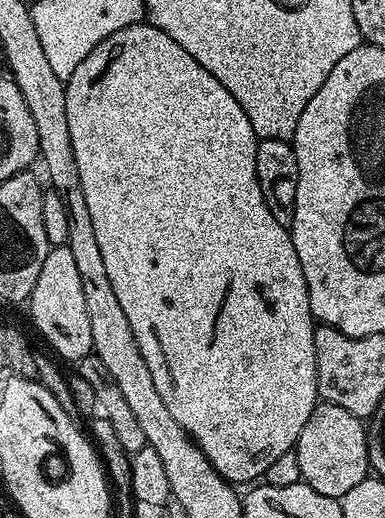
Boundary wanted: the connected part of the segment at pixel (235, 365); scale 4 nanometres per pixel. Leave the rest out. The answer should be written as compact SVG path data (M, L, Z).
M147 21L118 29L118 33L110 33L110 37L106 37L106 41L99 43L94 49L94 53L90 53L90 57L86 57L86 61L82 61L82 65L78 65L78 69L74 69L74 73L64 84L64 91L66 95L66 118L70 129L70 145L73 146L74 161L77 162L78 175L81 177L82 193L85 194L84 204L90 211L91 224L93 225L90 235L98 245L98 249L102 249L102 261L106 264L107 275L110 276L110 286L114 288L114 293L118 296L118 302L122 304L122 310L124 310L126 318L130 321L130 329L134 329L134 341L138 341L138 349L142 353L142 357L146 357L146 366L150 369L150 377L154 377L154 389L158 389L158 394L162 396L166 409L170 409L174 421L178 421L178 425L182 425L182 429L186 429L186 433L192 436L200 452L208 458L210 465L214 465L214 469L221 477L233 485L248 482L248 484L251 484L253 481L259 480L270 465L273 465L274 461L281 457L282 453L295 448L298 437L302 433L302 425L306 425L306 421L310 421L310 413L316 408L318 402L316 394L316 358L314 357L316 327L310 309L310 297L306 293L306 277L302 277L302 264L298 261L298 253L294 253L291 230L278 225L278 221L274 221L274 213L270 213L270 209L266 209L266 197L262 197L262 185L258 185L258 173L256 172L256 145L258 140L254 129L250 125L246 113L242 113L242 105L238 105L238 101L234 101L232 94L207 69L202 65L198 65L198 61L194 61L194 57L190 57L190 53L186 53L186 49L182 49L182 45L178 45L178 41L174 41L174 37L162 33L162 29L153 27Z

